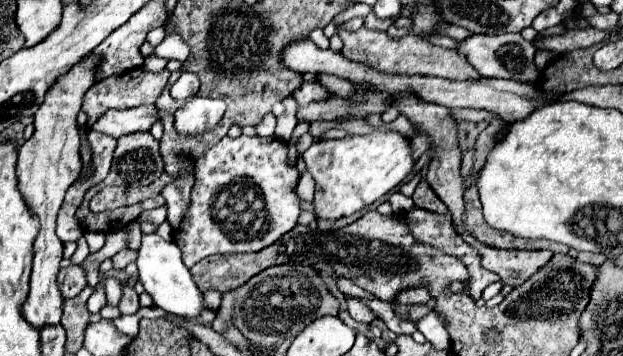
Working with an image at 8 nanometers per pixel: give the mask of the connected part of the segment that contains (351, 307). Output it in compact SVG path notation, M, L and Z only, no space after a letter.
M347 296L347 298L345 298L345 304L347 304L347 312L349 312L357 322L369 324L369 322L373 322L373 320L377 318L375 312L373 312L365 302L361 302L361 298L357 298L357 296Z

